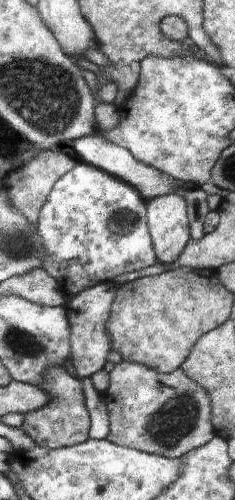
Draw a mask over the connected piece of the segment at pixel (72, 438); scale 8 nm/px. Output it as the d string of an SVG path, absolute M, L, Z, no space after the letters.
M52 368L46 372L48 378L40 382L39 388L52 394L52 402L48 402L44 408L23 414L24 424L22 430L26 432L36 444L42 448L57 449L82 444L90 439L89 430L91 418L86 410L85 396L82 394L81 379L68 374L66 370Z

